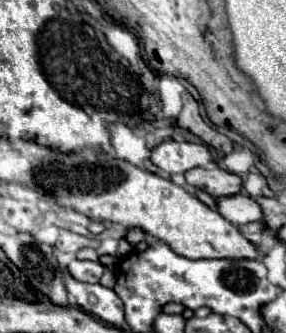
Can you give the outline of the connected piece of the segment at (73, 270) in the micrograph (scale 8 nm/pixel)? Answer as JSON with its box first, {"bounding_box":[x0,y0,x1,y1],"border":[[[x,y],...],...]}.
{"bounding_box":[67,261,105,283],"border":[[[71,261],[67,265],[67,271],[73,279],[83,281],[83,283],[99,283],[99,277],[103,275],[105,267],[95,261]]]}

